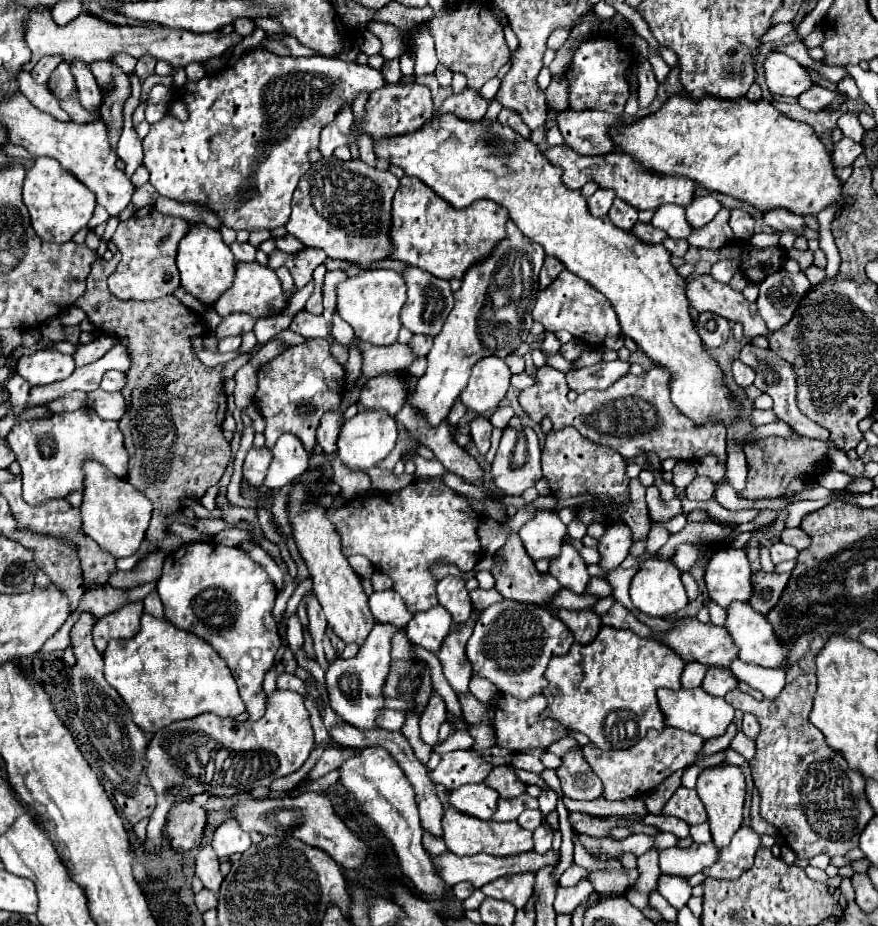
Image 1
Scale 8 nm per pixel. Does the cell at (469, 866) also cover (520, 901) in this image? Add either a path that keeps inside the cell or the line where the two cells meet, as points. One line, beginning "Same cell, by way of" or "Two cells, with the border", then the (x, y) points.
Two cells, with the border (481, 889), (484, 885), (487, 885), (489, 882), (495, 881), (497, 878), (509, 874), (520, 874), (521, 872), (534, 873)

